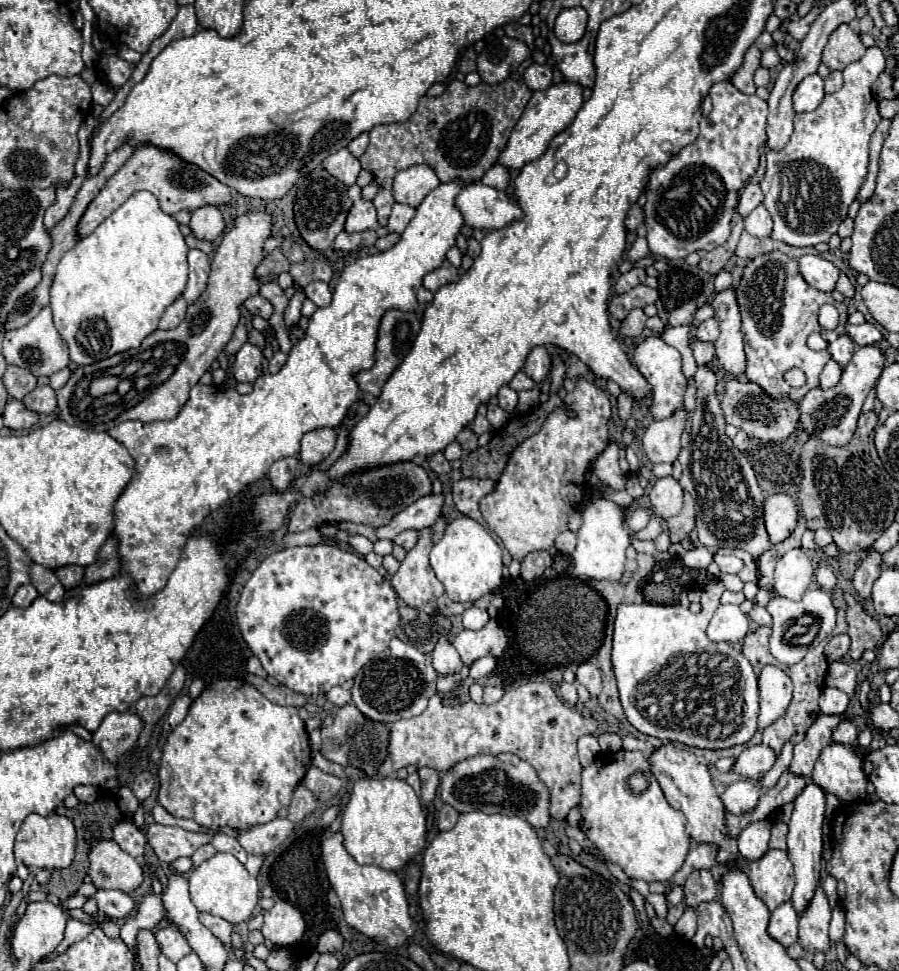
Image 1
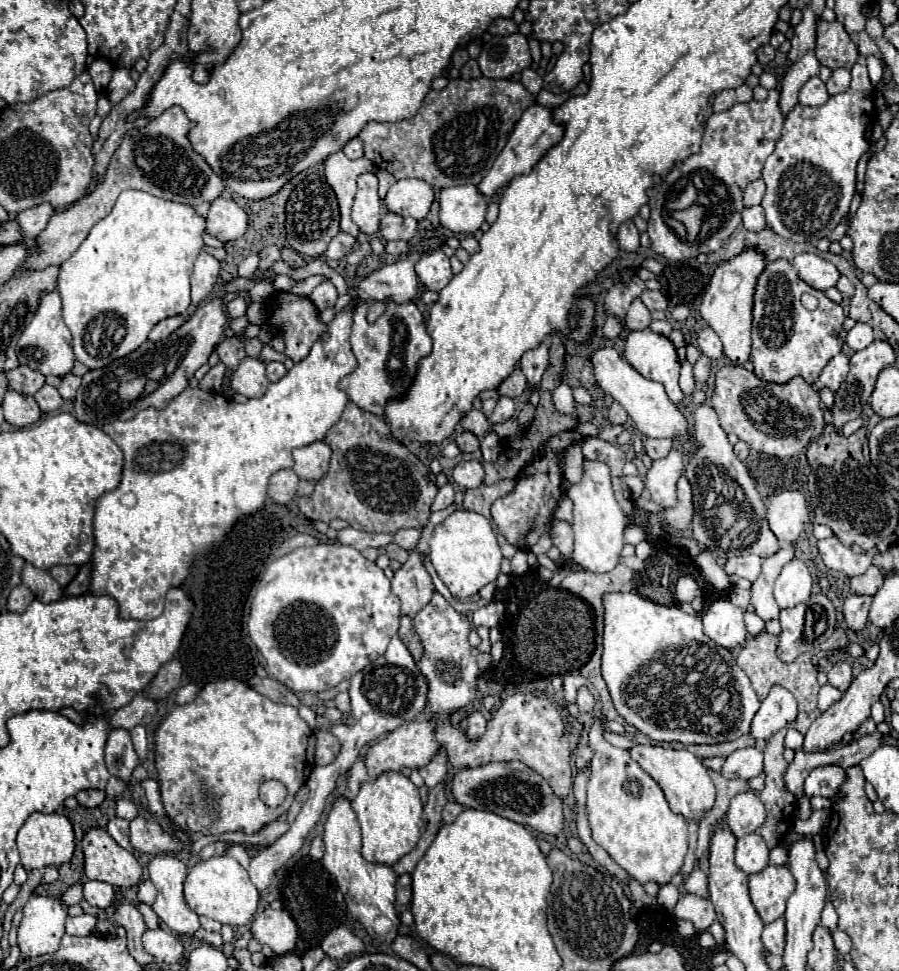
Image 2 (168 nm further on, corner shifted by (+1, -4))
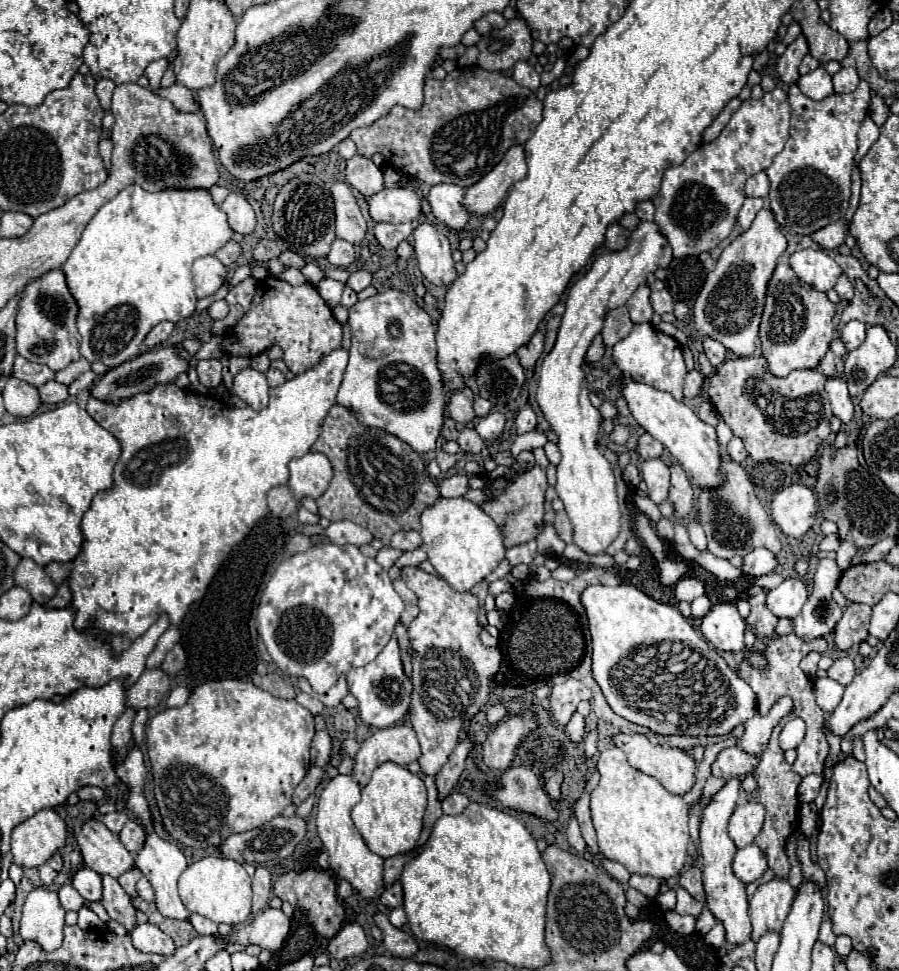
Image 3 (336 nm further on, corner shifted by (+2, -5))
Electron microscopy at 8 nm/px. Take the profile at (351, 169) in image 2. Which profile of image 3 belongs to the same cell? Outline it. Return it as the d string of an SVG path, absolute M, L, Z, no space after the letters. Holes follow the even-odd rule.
M336 180L330 188L336 210L336 236L350 244L360 244L366 236L366 220L358 208L352 188L344 180Z

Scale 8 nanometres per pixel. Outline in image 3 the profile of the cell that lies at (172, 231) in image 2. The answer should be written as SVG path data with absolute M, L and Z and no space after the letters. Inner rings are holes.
M128 186L116 198L106 202L88 222L80 242L62 266L66 284L78 306L76 328L82 336L80 354L88 362L102 362L106 368L120 366L140 354L144 336L158 322L180 322L192 316L198 300L194 296L190 268L196 258L220 250L232 234L234 232L226 224L226 214L214 206L208 190L166 190L152 194L138 186Z

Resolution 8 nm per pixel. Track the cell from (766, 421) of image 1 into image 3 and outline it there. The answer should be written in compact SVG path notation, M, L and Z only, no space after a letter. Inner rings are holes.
M748 356L748 358L726 360L716 368L716 372L710 376L708 382L710 382L706 390L708 400L714 404L720 418L732 428L734 436L738 436L744 442L748 454L756 462L776 460L776 462L788 462L792 466L804 464L818 452L818 448L830 436L832 410L824 392L826 376L820 374L818 370L794 370L786 378L776 378L766 370L766 360L762 356Z

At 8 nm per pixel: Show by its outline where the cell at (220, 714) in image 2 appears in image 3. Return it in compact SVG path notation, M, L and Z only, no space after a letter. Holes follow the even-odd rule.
M212 680L198 686L180 708L158 712L146 730L154 794L170 836L192 848L218 846L234 832L258 828L280 816L290 804L294 788L310 768L314 716L296 700L274 698L248 680Z

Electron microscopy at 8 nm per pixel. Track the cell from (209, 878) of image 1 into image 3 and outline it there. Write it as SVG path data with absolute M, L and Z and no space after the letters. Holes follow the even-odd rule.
M206 856L194 864L190 864L184 874L178 880L178 890L184 906L194 912L202 914L216 924L230 924L238 926L244 924L250 918L252 908L252 888L250 888L250 876L246 874L244 866L222 856Z

